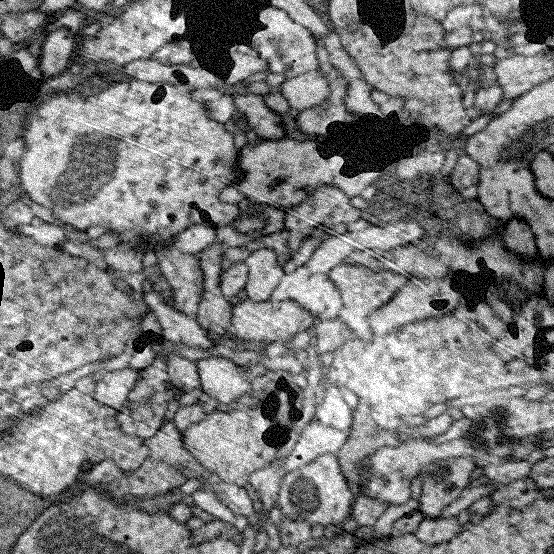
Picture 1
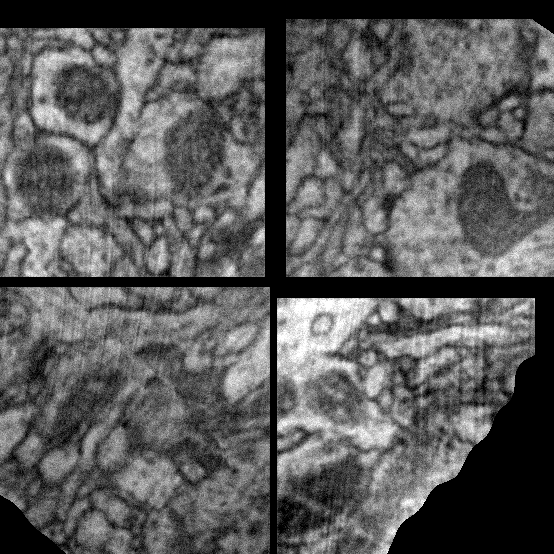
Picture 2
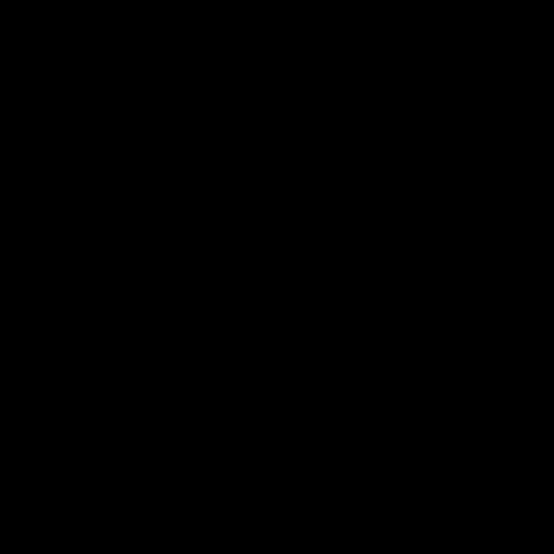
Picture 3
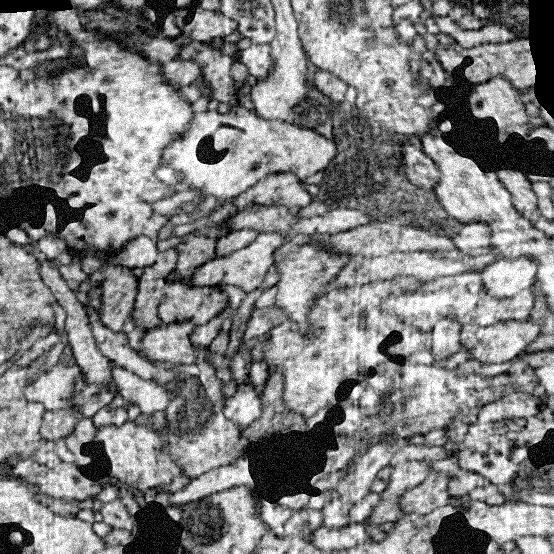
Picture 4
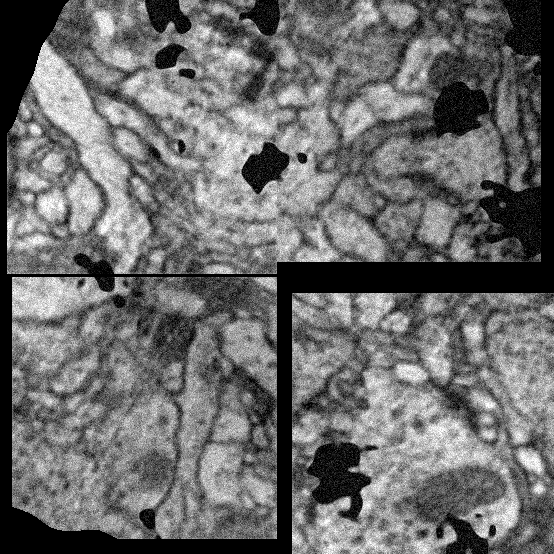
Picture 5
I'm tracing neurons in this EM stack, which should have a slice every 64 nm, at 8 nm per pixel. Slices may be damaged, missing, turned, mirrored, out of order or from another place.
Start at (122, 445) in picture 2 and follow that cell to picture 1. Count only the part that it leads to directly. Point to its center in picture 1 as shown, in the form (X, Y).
(519, 236)

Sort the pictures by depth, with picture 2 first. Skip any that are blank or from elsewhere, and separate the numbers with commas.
2, 4, 1, 5

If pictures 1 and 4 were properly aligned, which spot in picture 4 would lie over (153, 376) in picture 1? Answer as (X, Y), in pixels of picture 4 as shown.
(77, 383)

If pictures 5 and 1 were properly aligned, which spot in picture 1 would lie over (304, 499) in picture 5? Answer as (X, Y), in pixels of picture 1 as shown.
(220, 112)

